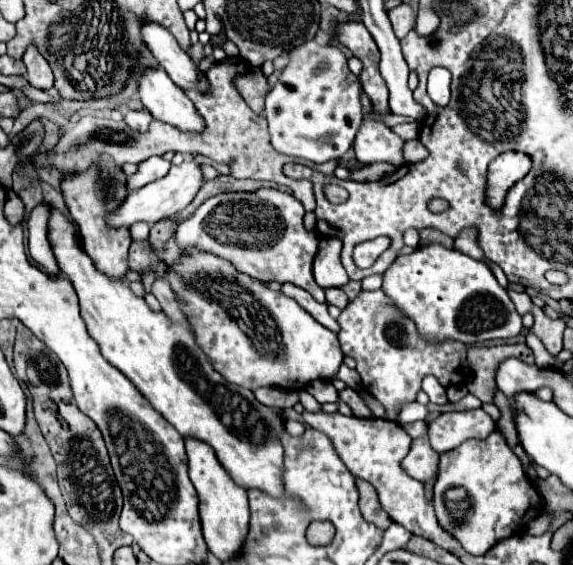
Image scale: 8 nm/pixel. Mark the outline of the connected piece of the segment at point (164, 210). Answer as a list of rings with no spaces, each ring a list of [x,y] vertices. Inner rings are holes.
[[[183,161],[179,167],[171,167],[167,177],[157,179],[137,191],[131,191],[129,197],[125,199],[125,203],[117,209],[117,213],[107,217],[107,223],[113,227],[131,227],[137,221],[147,221],[147,223],[157,223],[165,217],[173,217],[175,213],[179,213],[181,209],[185,209],[193,197],[197,195],[199,187],[205,183],[203,179],[203,171],[201,165],[195,161]]]

